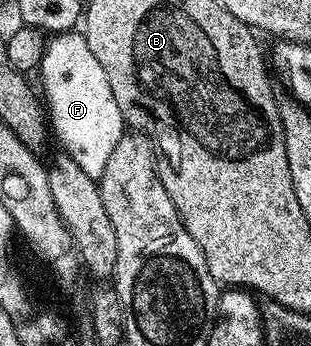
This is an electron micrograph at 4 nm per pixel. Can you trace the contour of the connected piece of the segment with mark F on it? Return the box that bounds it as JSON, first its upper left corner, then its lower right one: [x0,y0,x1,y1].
[37,31,113,167]

